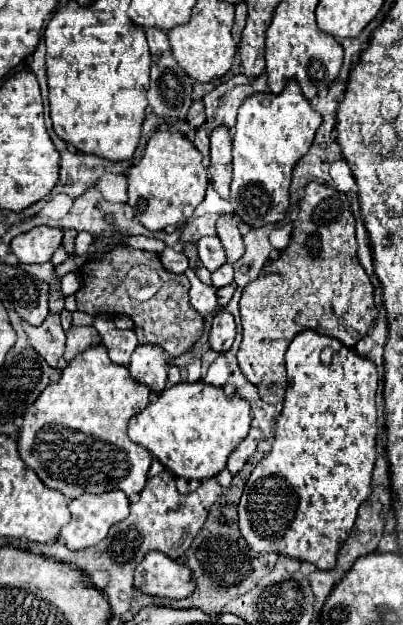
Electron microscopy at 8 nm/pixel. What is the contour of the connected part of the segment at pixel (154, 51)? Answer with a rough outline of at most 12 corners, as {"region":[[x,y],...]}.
{"region":[[146,29],[150,55],[158,59],[168,49],[168,35]]}

